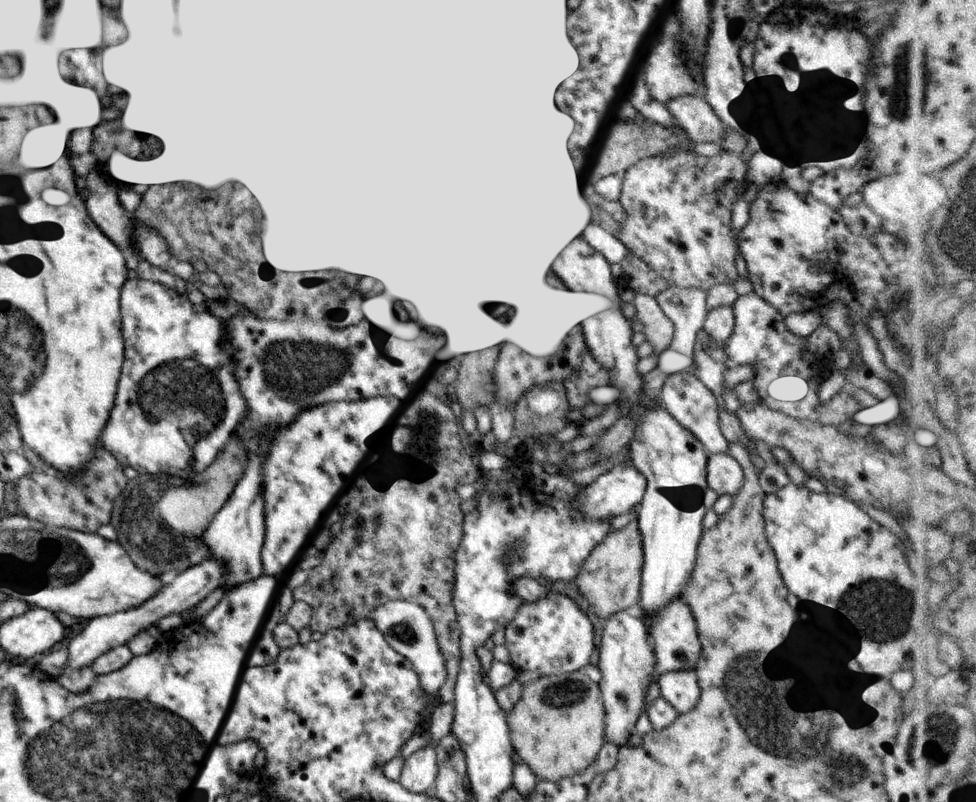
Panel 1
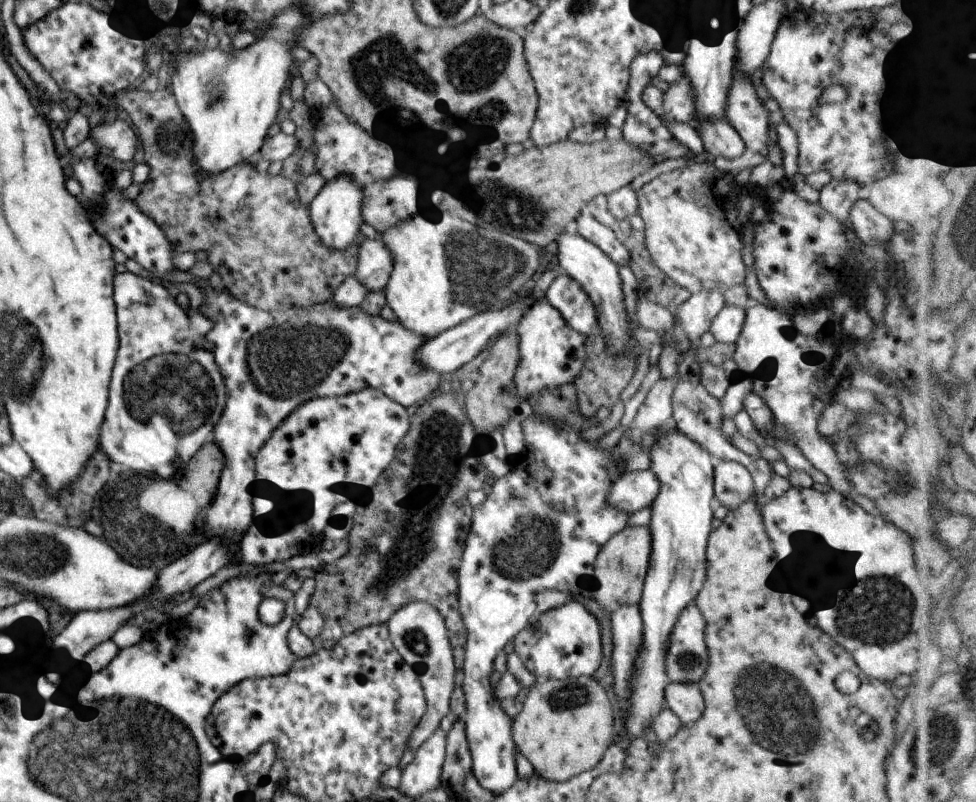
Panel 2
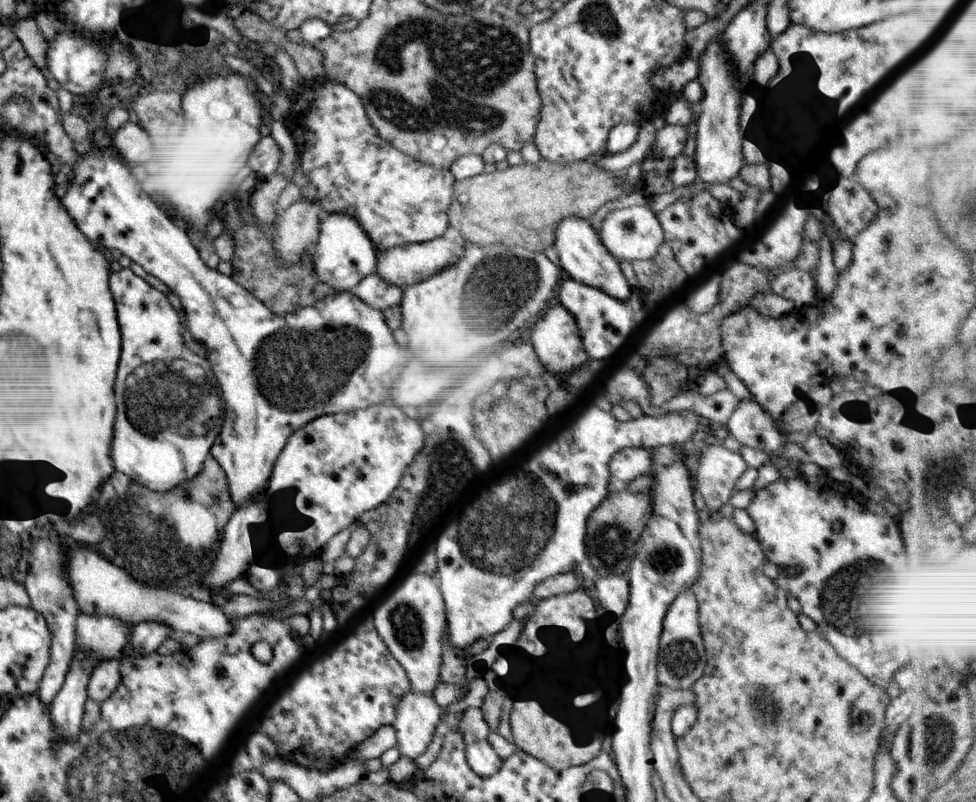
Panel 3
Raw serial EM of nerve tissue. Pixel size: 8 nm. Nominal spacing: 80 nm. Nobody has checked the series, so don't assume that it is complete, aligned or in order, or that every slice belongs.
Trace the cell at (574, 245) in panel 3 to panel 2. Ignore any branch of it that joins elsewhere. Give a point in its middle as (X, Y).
(596, 273)

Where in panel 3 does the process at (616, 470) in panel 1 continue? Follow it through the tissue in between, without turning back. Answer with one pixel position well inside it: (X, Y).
(630, 463)

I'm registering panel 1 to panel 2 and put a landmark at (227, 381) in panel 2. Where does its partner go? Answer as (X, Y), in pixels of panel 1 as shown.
(237, 387)

